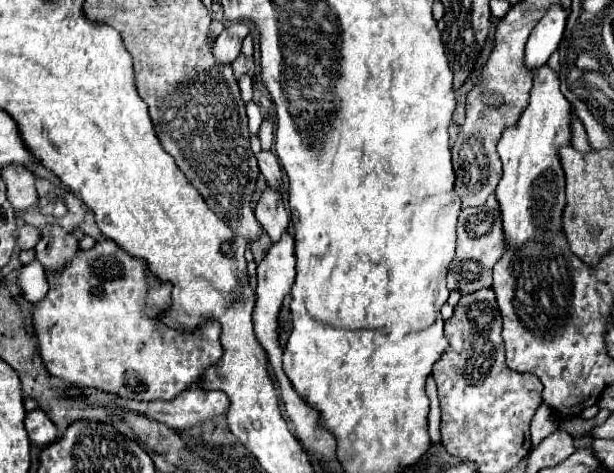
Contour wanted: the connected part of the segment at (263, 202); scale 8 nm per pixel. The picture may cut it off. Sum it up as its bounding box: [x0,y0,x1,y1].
[254,187,288,243]

